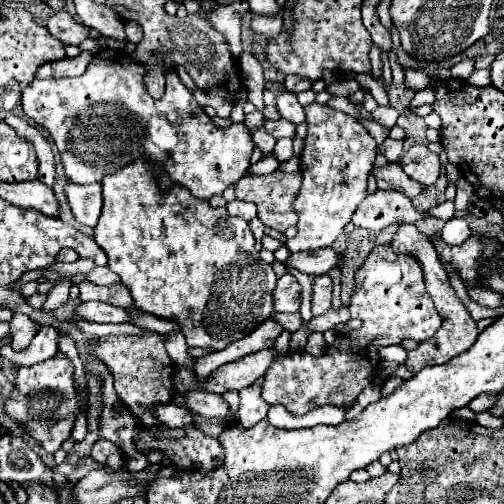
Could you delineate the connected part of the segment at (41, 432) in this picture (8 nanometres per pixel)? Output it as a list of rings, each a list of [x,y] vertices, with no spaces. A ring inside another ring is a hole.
[[[60,350],[54,358],[38,362],[34,366],[20,366],[10,398],[4,402],[4,414],[22,424],[46,452],[54,454],[64,440],[70,438],[74,420],[80,414],[82,400],[88,400],[90,388],[80,390],[74,382],[74,364]]]

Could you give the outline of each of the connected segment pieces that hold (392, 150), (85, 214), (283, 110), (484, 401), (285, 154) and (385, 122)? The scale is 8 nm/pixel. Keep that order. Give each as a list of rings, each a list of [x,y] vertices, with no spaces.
[[[386,138],[382,146],[378,146],[378,152],[388,160],[388,162],[398,162],[402,156],[402,140],[392,140]]]
[[[66,184],[66,196],[70,200],[70,208],[76,216],[76,220],[84,226],[94,226],[100,218],[102,210],[102,184]]]
[[[282,90],[282,92],[278,92],[278,96],[276,96],[276,100],[278,100],[278,112],[280,112],[280,116],[284,118],[284,120],[288,120],[288,122],[292,122],[294,126],[298,126],[298,124],[302,124],[304,122],[304,108],[298,104],[298,98],[296,98],[296,94],[294,92],[288,92],[288,90]]]
[[[476,396],[476,400],[472,400],[472,404],[468,404],[468,408],[476,414],[486,412],[494,404],[494,400],[496,400],[496,396]]]
[[[280,138],[277,140],[274,156],[280,163],[289,160],[293,153],[293,140],[291,138]]]
[[[378,106],[378,108],[372,112],[372,116],[378,120],[378,124],[382,124],[382,126],[386,126],[386,128],[392,128],[392,126],[396,124],[396,118],[400,116],[400,112],[394,110],[392,106]]]

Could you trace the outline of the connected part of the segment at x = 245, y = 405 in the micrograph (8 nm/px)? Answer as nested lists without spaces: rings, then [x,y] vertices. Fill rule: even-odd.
[[[252,384],[240,390],[240,424],[244,428],[252,428],[256,422],[266,418],[268,404],[260,398],[260,384]]]

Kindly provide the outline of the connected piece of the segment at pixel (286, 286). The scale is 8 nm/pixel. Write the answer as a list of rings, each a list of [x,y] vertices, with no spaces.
[[[292,274],[278,278],[278,284],[272,292],[276,312],[296,312],[300,308],[300,284]]]

